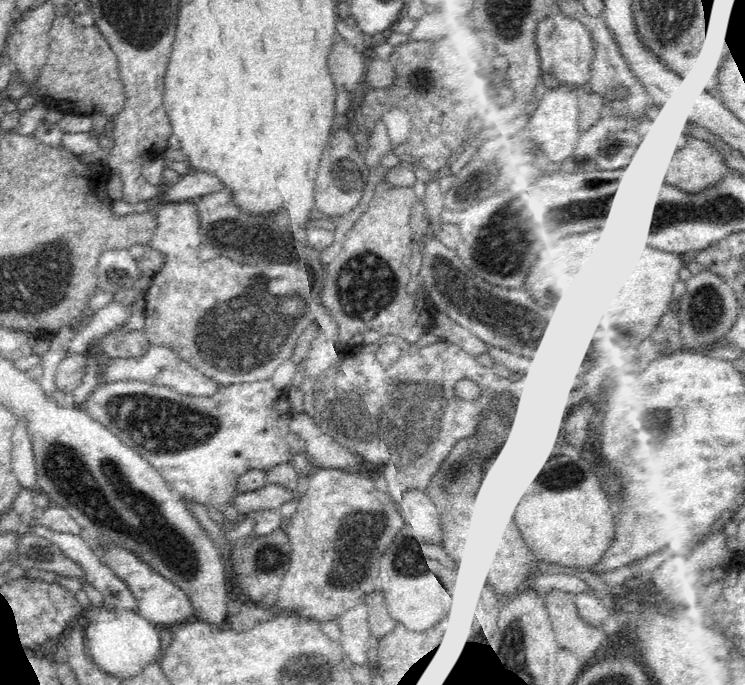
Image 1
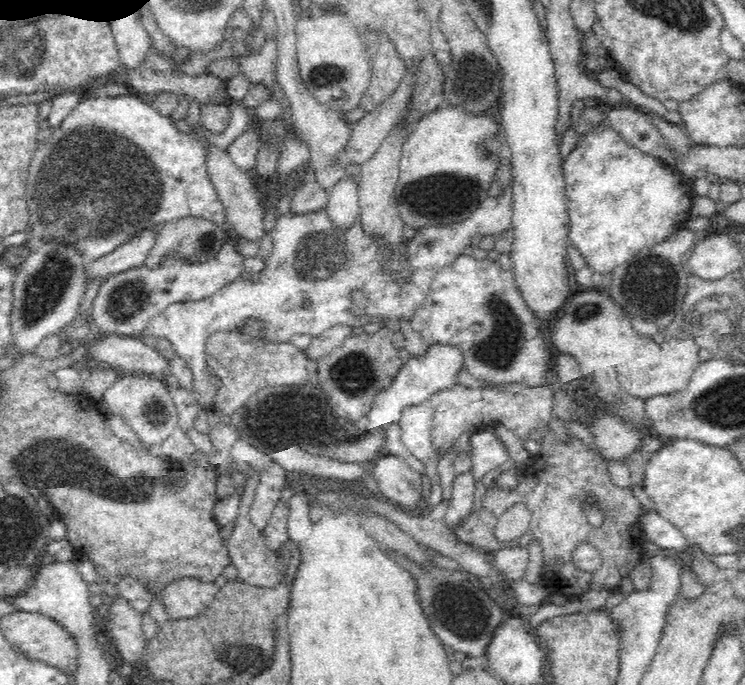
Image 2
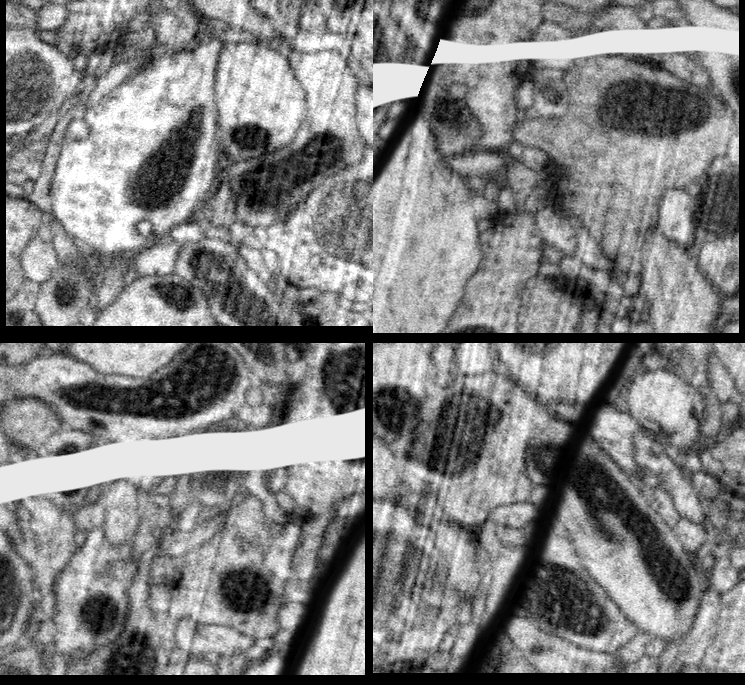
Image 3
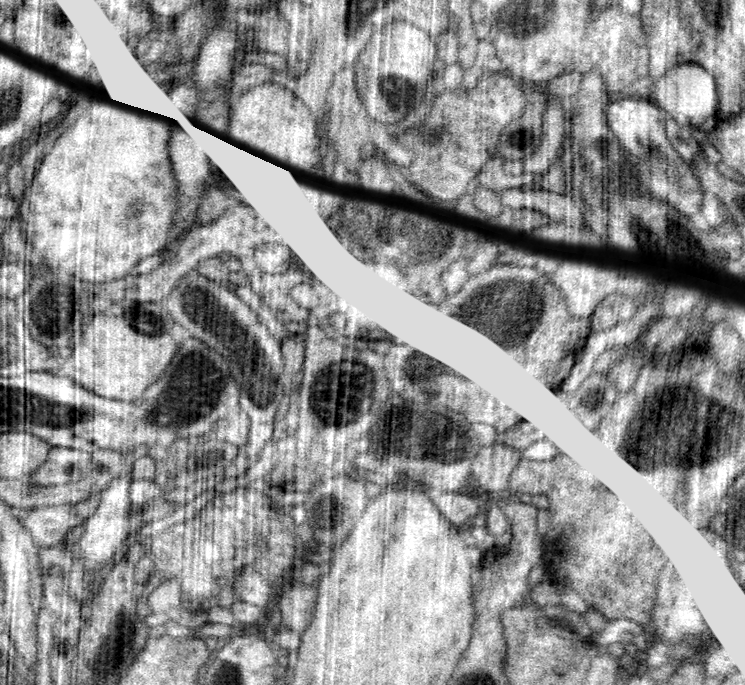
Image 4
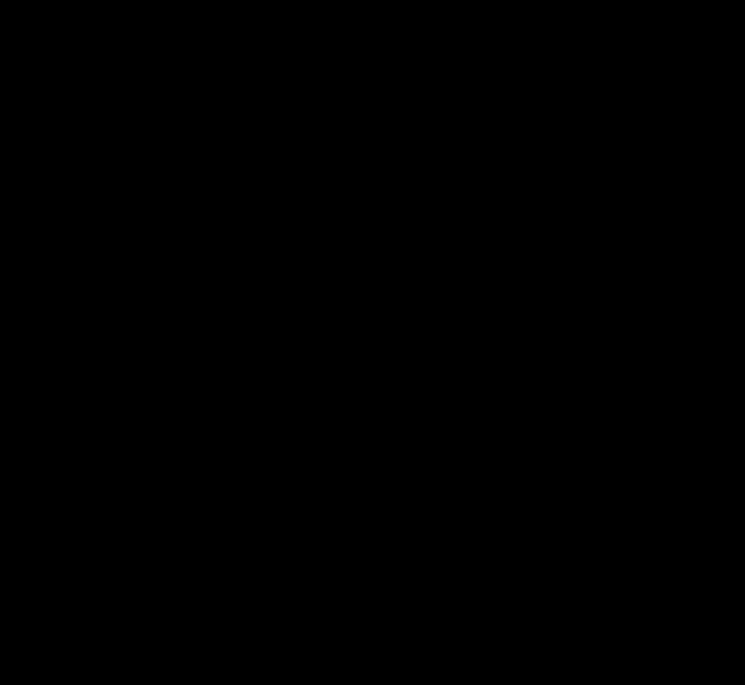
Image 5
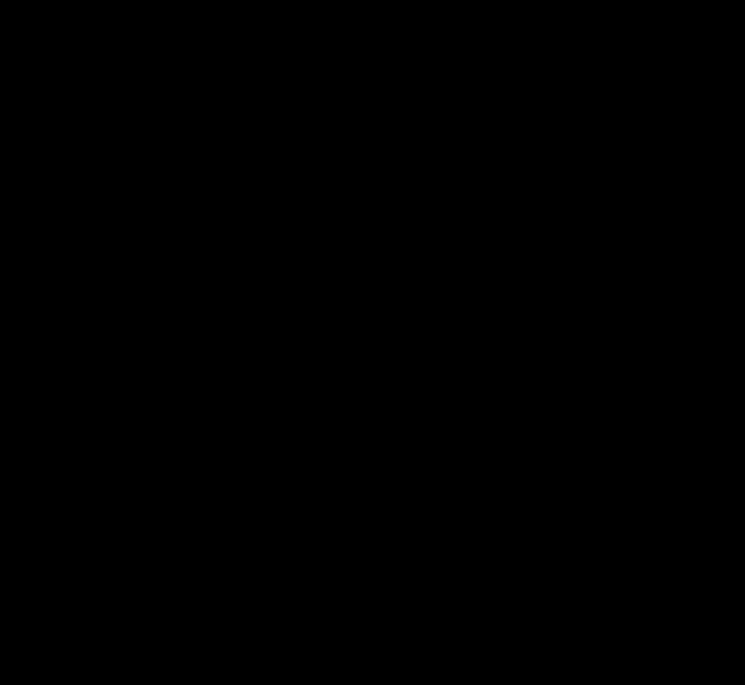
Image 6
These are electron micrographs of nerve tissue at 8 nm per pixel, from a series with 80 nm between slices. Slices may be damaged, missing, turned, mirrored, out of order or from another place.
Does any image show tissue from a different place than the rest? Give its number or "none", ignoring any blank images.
none

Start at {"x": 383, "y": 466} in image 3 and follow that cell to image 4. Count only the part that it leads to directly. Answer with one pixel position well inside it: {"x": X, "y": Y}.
{"x": 374, "y": 179}

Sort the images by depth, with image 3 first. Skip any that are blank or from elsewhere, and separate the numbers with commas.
3, 1, 4, 2

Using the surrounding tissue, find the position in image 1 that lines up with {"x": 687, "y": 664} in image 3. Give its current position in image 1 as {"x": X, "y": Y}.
{"x": 27, "y": 396}

